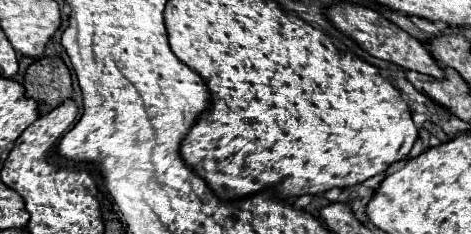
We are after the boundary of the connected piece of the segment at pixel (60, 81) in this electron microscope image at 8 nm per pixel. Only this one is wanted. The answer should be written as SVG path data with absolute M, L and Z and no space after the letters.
M41 57L25 73L25 93L37 101L39 115L47 115L73 97L73 81L59 57Z

